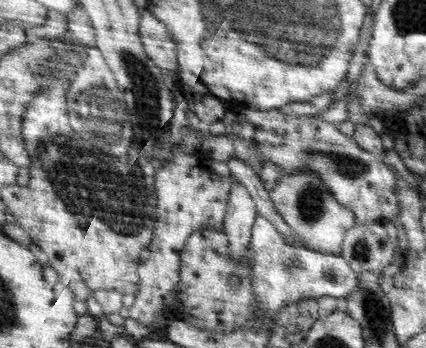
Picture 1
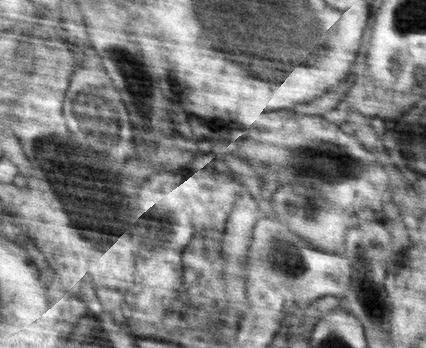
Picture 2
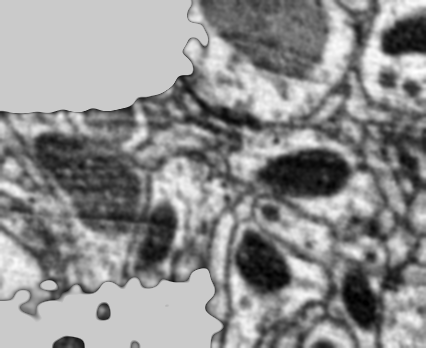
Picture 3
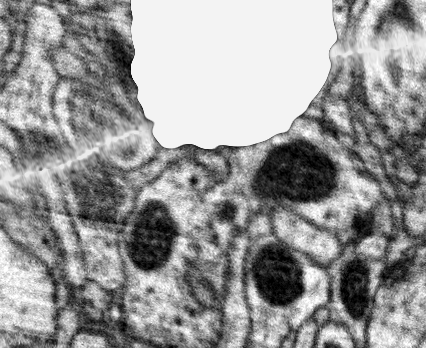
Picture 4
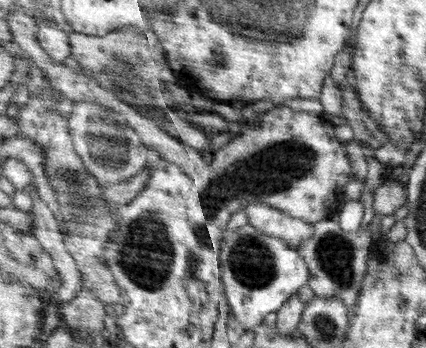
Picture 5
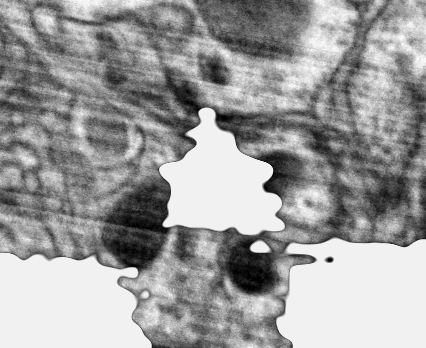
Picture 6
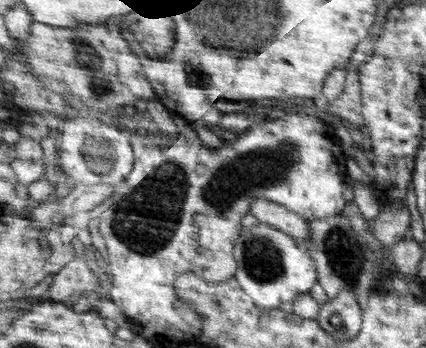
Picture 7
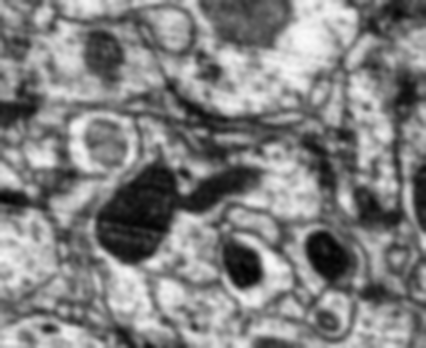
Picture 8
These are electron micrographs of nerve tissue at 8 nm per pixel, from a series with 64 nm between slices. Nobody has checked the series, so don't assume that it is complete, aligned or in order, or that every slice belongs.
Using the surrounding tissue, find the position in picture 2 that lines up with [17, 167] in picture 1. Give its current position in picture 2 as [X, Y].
[14, 166]

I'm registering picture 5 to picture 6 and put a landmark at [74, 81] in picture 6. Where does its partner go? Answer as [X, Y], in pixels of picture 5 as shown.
[76, 94]

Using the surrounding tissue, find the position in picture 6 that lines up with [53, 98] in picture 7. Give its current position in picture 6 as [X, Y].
[66, 86]

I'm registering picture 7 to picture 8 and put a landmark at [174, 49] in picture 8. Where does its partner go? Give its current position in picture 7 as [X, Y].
[158, 57]

